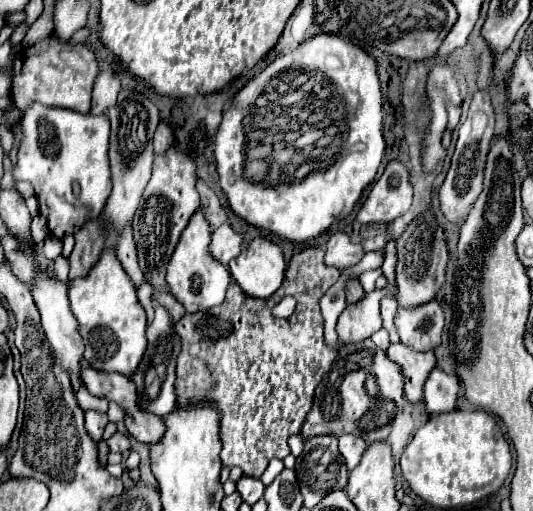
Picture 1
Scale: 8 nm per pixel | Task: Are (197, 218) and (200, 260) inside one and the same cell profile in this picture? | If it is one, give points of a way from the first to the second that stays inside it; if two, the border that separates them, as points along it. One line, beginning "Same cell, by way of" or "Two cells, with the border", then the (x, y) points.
Same cell, by way of (198, 239)

